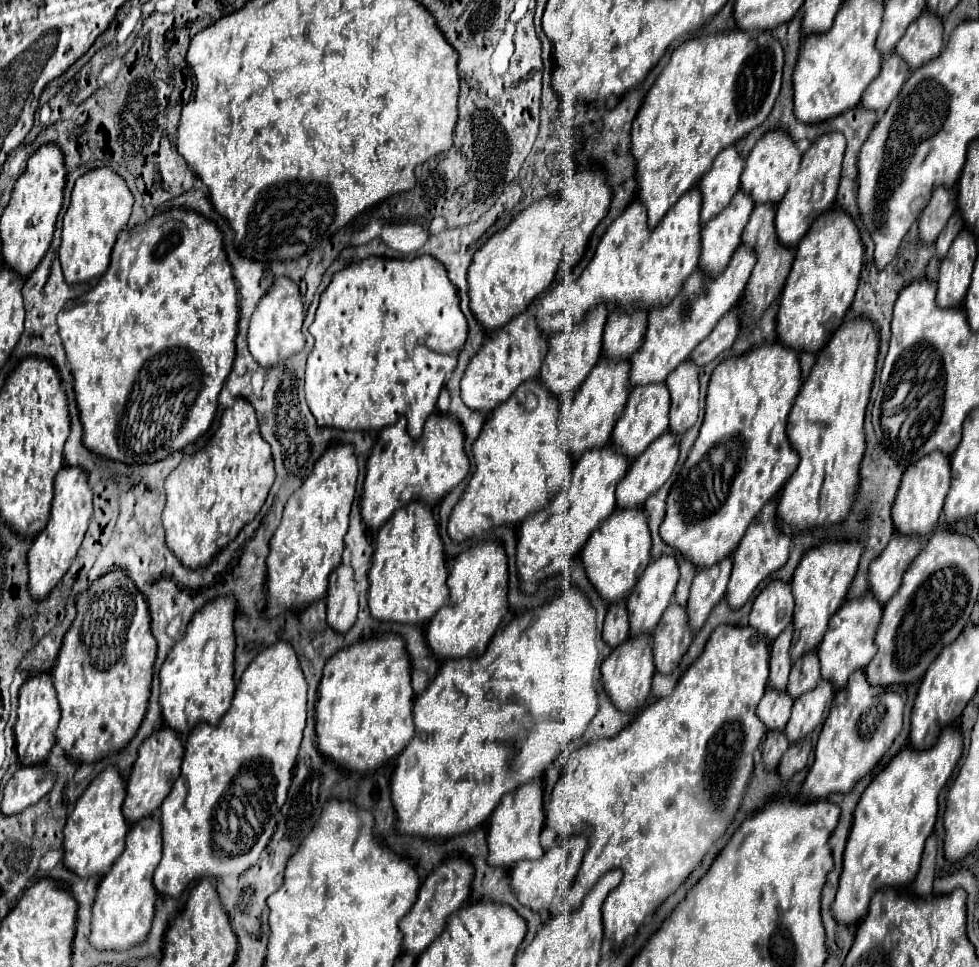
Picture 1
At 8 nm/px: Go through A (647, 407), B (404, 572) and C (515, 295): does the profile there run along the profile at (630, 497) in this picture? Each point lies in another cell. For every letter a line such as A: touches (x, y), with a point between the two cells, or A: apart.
A: touches (649, 445)
B: apart
C: apart

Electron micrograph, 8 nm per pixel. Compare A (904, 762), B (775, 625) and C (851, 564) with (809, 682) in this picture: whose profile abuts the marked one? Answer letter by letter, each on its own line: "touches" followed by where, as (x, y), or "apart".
A: apart
B: apart
C: touches (803, 655)

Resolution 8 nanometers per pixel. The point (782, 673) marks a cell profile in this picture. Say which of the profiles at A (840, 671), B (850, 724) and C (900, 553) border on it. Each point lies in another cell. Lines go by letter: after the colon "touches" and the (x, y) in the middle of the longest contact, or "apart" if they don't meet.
A: apart
B: apart
C: apart

